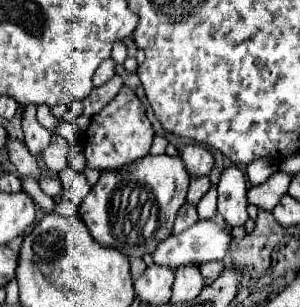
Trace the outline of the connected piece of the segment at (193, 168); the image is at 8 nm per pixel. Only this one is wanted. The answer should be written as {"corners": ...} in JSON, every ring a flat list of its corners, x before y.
{"corners":[[187,144,187,146,183,146,179,150,179,156,185,162,185,168,187,168,191,178,205,176,213,168,213,156,211,156,211,152,207,148,199,146,199,144]]}

